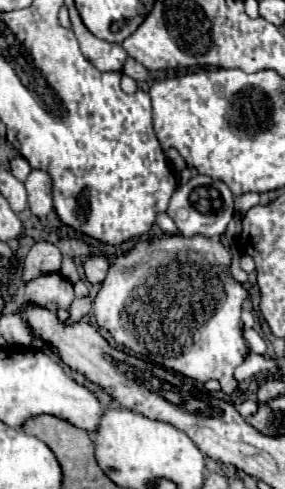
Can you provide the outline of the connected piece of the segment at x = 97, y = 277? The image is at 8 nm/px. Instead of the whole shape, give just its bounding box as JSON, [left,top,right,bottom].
[85,257,111,285]

